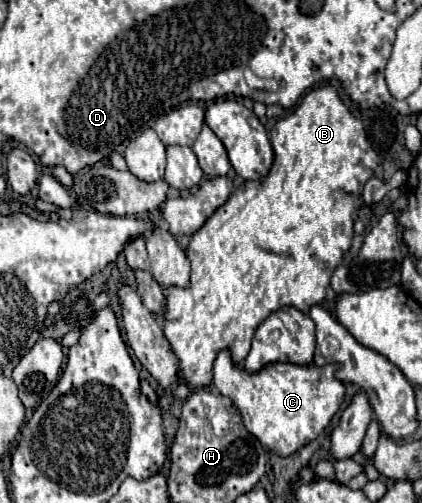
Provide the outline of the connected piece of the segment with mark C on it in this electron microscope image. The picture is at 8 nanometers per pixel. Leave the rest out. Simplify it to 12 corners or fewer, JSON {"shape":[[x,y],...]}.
{"shape":[[218,353],[214,385],[246,429],[288,457],[344,401],[338,363],[248,375]]}

